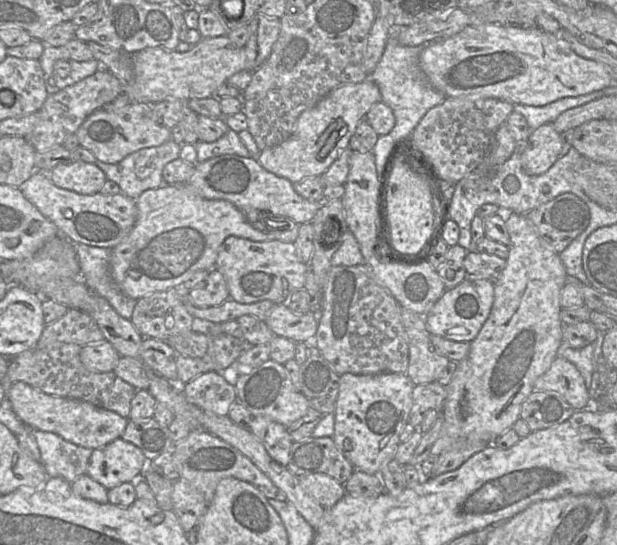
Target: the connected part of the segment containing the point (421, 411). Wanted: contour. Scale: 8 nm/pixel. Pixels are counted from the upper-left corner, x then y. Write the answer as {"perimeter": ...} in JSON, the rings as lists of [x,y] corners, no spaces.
{"perimeter":[[[437,381],[415,385],[412,392],[409,424],[417,429],[430,410],[442,409],[445,398],[446,388]]]}

